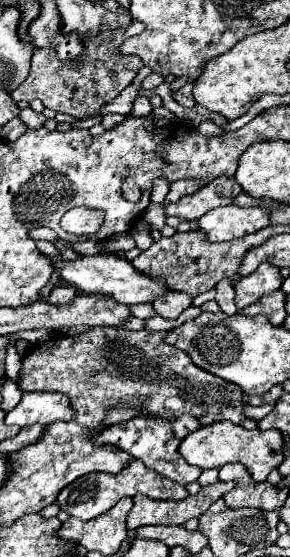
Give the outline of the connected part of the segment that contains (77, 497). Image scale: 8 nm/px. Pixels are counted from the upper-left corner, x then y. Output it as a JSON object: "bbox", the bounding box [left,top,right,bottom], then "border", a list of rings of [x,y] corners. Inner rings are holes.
{"bbox":[57,460,189,520],"border":[[[133,460],[119,474],[91,472],[91,474],[85,474],[85,476],[77,478],[75,482],[71,482],[69,486],[65,486],[61,490],[57,502],[71,516],[77,516],[77,518],[83,518],[83,520],[91,520],[91,518],[97,518],[97,516],[109,512],[117,504],[117,500],[121,500],[125,496],[135,496],[135,494],[145,494],[149,498],[169,498],[169,500],[183,500],[183,498],[189,496],[185,486],[175,484],[175,482],[155,474],[153,470],[145,468],[145,464],[141,464],[141,460]],[[151,494],[169,494],[169,496],[151,496]]]}

